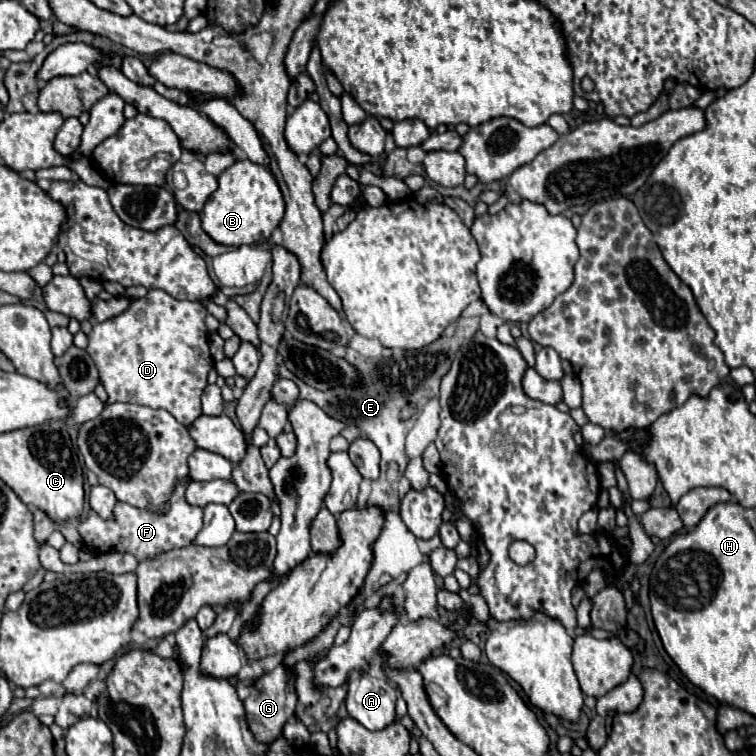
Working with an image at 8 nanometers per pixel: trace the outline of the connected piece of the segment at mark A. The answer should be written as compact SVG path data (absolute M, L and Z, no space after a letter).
M359 672L349 678L347 710L359 724L369 730L383 730L395 722L397 690L383 678L375 678L369 672Z

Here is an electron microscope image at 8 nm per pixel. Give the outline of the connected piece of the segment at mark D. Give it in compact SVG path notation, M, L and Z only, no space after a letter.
M149 290L145 298L131 300L129 308L115 318L109 318L101 324L95 324L89 334L87 354L95 360L101 374L107 404L127 402L143 404L149 408L163 408L175 416L177 422L189 426L195 418L201 416L201 394L207 386L207 374L213 368L213 358L207 344L207 310L199 302L175 300L163 290Z

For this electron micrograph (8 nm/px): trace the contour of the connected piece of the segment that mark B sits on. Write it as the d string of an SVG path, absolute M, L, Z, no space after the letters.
M235 160L235 164L219 176L219 188L207 198L201 212L201 222L203 230L219 244L253 246L271 238L283 214L285 200L271 170L261 164L251 164L251 160Z

